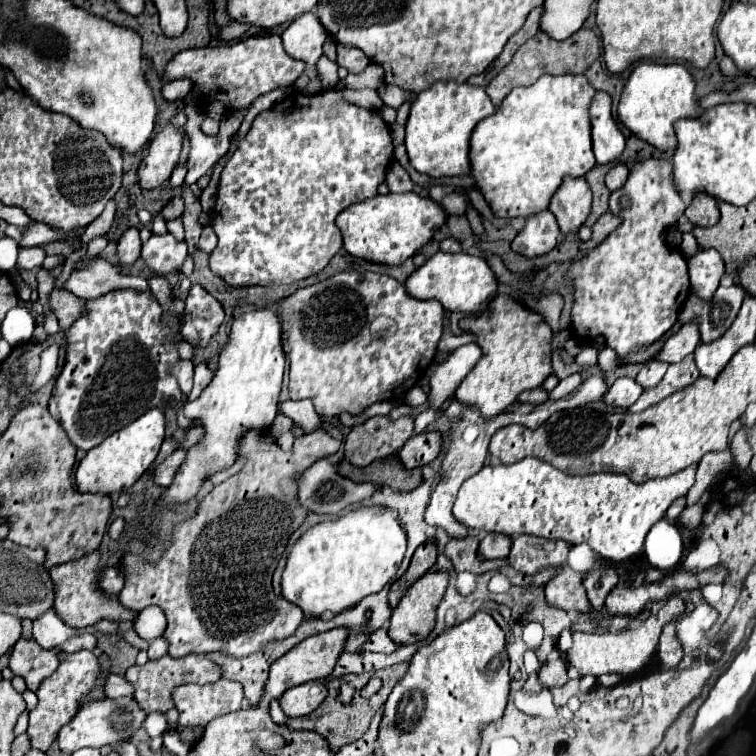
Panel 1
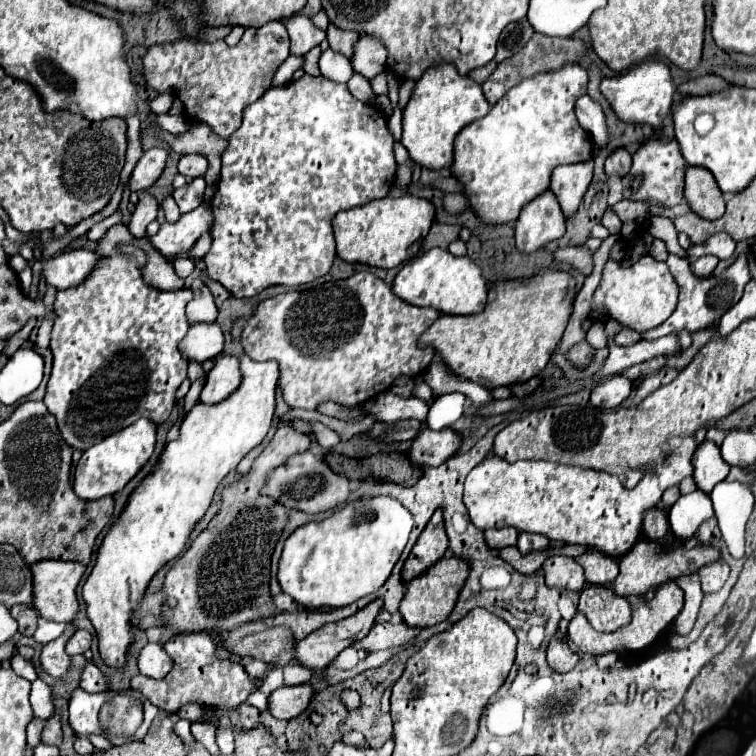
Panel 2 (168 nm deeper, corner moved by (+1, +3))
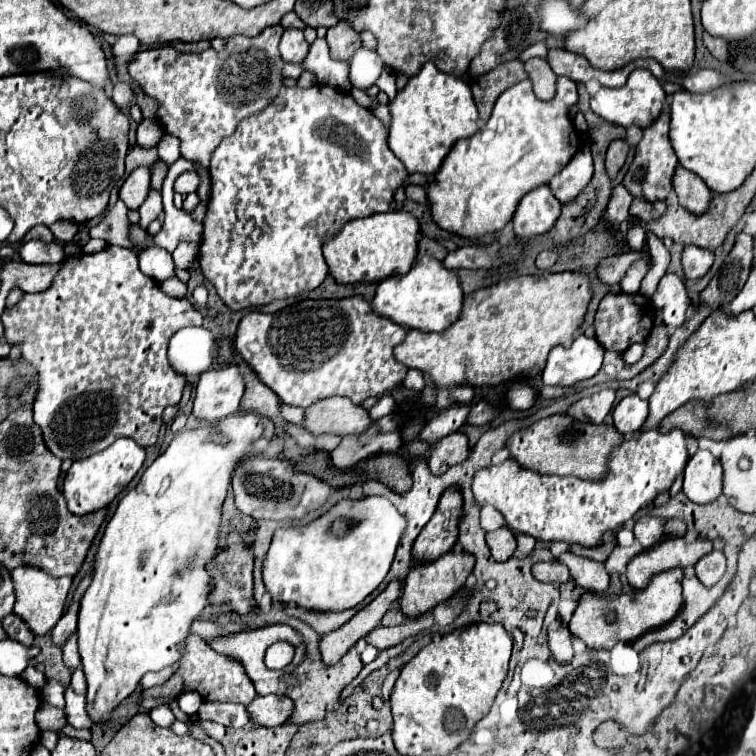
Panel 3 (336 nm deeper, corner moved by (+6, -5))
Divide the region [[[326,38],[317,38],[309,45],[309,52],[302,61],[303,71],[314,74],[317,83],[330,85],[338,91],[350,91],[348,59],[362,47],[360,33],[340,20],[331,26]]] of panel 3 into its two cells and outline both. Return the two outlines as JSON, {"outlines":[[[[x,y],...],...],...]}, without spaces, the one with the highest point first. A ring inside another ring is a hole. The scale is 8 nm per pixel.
{"outlines":[[[[345,20],[338,21],[327,32],[325,40],[333,60],[348,61],[353,56],[354,51],[362,47],[360,33],[349,27]]],[[[317,38],[313,44],[309,45],[308,55],[301,63],[303,71],[314,74],[317,83],[330,85],[338,91],[351,90],[348,61],[333,60],[324,38]]]]}

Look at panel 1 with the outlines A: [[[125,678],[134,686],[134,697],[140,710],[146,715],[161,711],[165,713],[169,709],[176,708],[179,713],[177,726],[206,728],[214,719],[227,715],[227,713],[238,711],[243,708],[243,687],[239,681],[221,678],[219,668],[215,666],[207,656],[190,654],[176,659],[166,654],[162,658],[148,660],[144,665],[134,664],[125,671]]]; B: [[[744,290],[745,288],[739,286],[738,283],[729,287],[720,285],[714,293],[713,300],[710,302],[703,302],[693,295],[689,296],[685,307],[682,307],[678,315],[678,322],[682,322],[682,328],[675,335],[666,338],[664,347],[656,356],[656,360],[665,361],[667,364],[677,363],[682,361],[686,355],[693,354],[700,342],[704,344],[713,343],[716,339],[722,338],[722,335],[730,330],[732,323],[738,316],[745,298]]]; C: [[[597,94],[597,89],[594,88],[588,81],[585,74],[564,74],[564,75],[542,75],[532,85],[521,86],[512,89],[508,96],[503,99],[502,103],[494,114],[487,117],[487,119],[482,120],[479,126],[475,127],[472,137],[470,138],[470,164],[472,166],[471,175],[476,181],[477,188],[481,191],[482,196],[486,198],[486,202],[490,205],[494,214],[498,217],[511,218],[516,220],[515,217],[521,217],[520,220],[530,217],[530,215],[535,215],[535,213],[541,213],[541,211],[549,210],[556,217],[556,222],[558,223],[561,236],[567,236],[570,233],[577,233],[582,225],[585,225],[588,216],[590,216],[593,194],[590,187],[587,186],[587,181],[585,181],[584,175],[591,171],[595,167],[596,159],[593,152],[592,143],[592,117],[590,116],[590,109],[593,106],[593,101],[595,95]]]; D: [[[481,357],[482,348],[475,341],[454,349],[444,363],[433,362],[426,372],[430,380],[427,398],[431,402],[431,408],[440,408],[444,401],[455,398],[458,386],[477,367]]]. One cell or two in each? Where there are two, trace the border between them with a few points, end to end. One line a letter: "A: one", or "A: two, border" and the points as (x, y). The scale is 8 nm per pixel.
A: two, border (220, 678), (204, 684), (179, 684), (170, 693), (174, 707)
B: two, border (682, 324), (696, 321), (701, 341)
C: two, border (582, 178), (567, 177), (551, 196), (549, 209)
D: one

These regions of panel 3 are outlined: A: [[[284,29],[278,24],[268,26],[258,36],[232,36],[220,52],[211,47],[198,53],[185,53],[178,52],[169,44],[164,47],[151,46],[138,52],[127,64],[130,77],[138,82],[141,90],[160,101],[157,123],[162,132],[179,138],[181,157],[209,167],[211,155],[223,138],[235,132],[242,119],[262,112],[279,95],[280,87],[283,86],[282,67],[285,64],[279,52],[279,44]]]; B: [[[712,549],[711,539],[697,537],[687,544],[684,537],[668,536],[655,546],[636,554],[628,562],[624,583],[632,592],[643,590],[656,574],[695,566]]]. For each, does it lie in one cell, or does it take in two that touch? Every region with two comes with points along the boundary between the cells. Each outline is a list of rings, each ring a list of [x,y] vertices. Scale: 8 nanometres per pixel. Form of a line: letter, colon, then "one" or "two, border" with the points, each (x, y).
A: one
B: one

